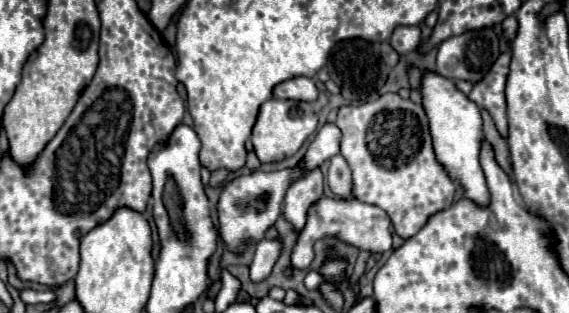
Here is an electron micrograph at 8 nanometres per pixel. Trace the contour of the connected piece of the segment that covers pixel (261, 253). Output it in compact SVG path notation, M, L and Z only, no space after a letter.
M262 239L258 241L256 253L254 253L254 261L250 265L250 279L252 281L262 281L270 275L274 263L278 261L282 251L282 239Z

